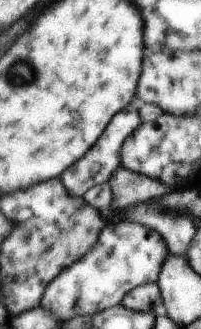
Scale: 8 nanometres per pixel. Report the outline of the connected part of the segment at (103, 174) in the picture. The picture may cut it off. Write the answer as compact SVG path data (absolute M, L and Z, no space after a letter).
M137 101L126 105L109 123L109 127L101 134L101 137L93 144L87 153L80 160L77 160L73 165L67 168L67 171L60 175L65 189L74 196L82 196L84 193L102 183L108 182L109 177L113 175L113 171L121 166L121 148L125 143L126 138L132 135L143 123L139 113L139 103Z

